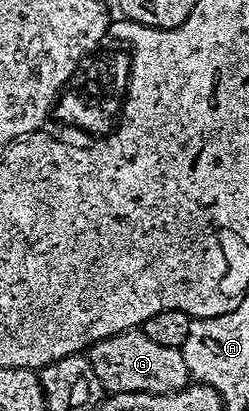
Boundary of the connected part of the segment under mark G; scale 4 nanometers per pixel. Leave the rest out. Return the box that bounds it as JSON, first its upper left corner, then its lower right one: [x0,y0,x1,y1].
[89,327,193,395]

